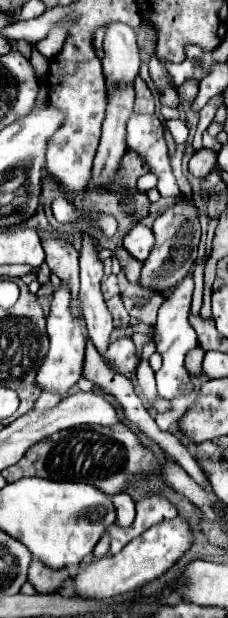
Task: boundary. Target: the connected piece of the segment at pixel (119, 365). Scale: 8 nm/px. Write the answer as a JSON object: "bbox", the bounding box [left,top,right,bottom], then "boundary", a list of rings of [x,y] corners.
{"bbox":[106,336,140,374],"boundary":[[[122,336],[116,342],[112,342],[110,348],[108,348],[108,352],[106,352],[106,360],[120,374],[134,372],[138,360],[140,360],[138,352],[136,352],[136,346],[134,346],[134,340],[130,336]]]}

